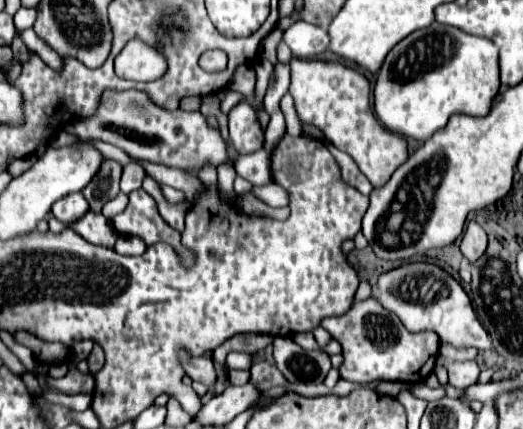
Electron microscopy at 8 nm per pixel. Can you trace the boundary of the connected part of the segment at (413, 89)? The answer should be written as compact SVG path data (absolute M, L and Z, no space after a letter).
M433 23L425 29L413 31L413 35L407 35L401 43L397 43L383 67L377 73L375 81L375 113L381 119L381 123L403 135L403 137L413 137L417 141L429 139L435 131L447 125L449 117L455 113L465 113L473 117L483 117L491 111L493 97L499 91L499 51L497 45L485 37L469 35L457 27L443 25L443 23Z

